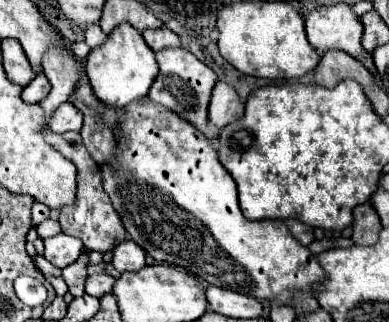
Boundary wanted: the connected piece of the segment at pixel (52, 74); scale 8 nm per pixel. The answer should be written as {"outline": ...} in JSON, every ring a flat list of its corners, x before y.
{"outline":[[63,45,47,49,47,53,43,55,43,71,51,83,51,93,45,101,41,101,47,119,51,117,51,111,57,109,57,105,67,101,69,93,73,91,79,79,81,69,83,67,77,63,73,53,69,53]]}

